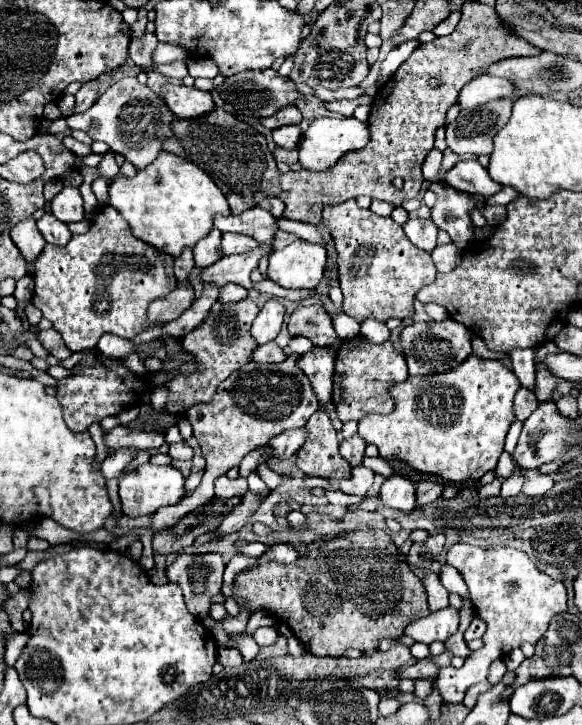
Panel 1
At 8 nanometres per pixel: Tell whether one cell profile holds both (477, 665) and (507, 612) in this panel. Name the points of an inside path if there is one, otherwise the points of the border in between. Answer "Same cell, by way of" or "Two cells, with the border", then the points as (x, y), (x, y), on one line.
Same cell, by way of (492, 640)

